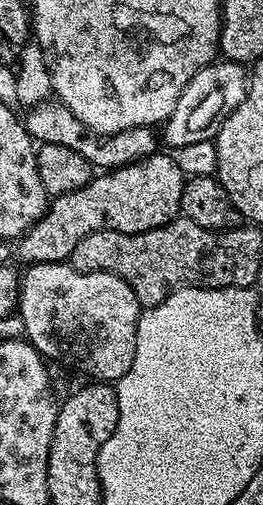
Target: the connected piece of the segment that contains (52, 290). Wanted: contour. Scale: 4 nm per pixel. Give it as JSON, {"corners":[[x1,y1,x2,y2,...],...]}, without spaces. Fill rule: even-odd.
{"corners":[[68,261,26,265,20,275,19,317,25,325,24,337,46,359,54,358,74,366,90,379,116,384,131,368,137,347,137,325,143,313,141,301,131,292,131,284,111,272,79,272]]}

